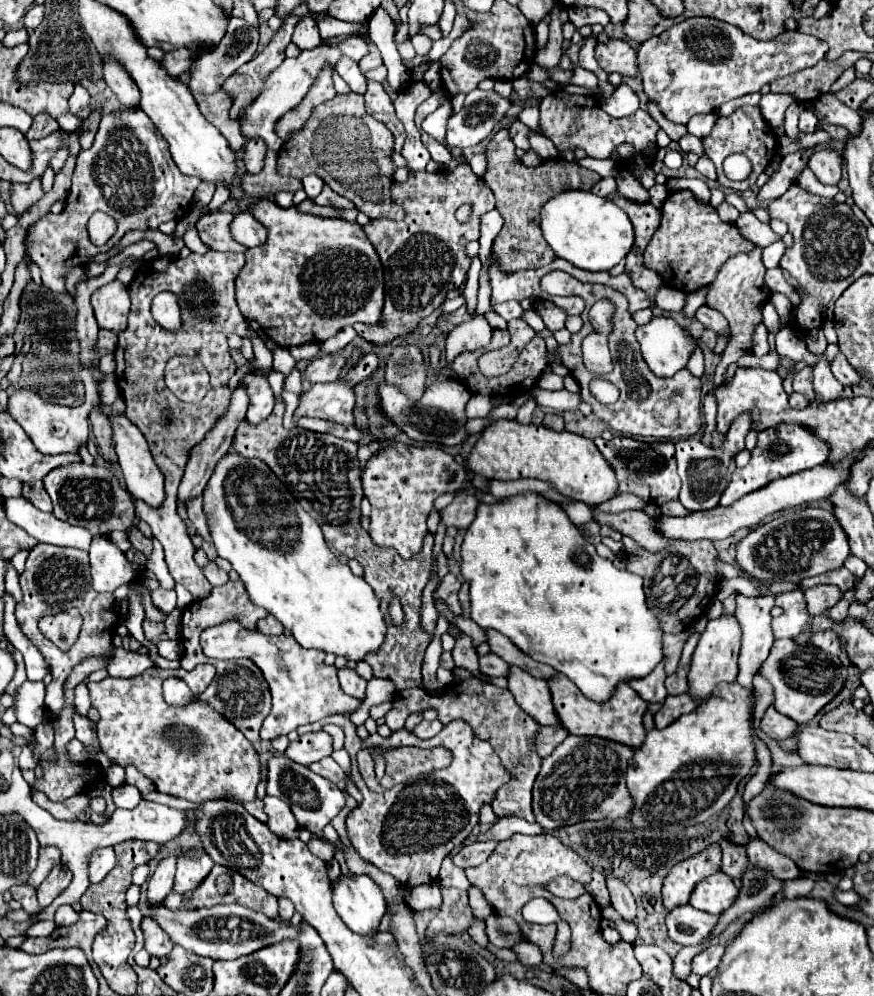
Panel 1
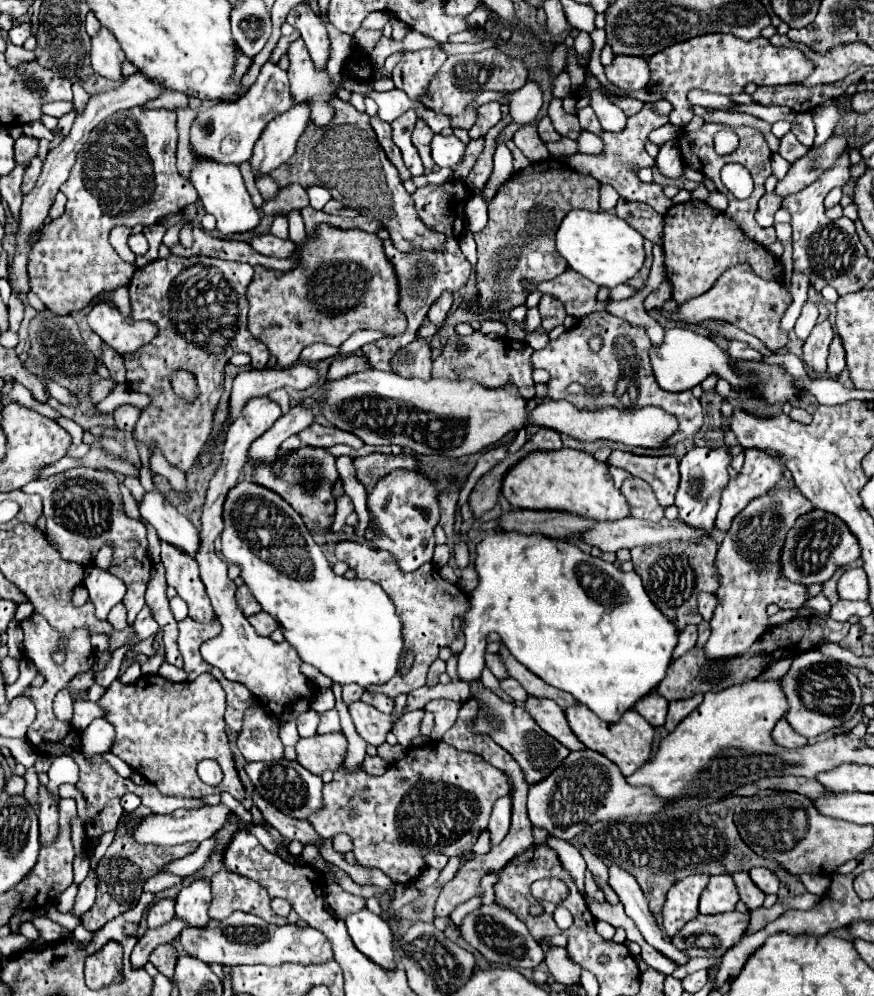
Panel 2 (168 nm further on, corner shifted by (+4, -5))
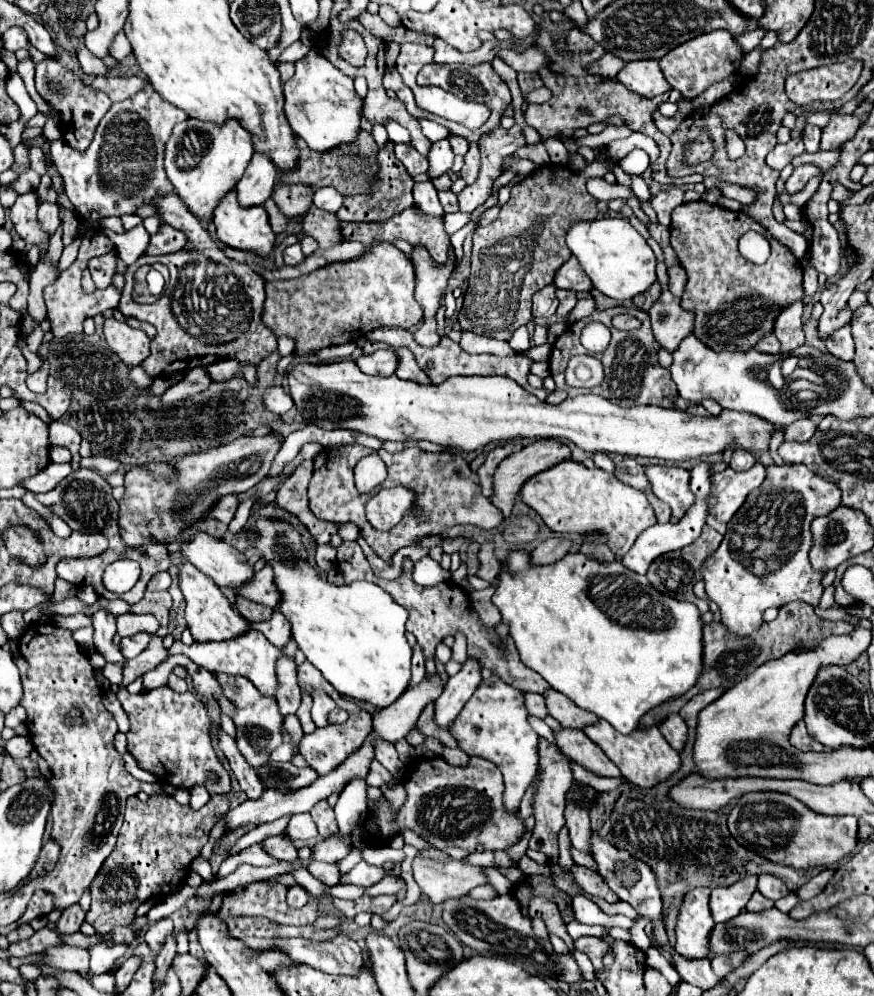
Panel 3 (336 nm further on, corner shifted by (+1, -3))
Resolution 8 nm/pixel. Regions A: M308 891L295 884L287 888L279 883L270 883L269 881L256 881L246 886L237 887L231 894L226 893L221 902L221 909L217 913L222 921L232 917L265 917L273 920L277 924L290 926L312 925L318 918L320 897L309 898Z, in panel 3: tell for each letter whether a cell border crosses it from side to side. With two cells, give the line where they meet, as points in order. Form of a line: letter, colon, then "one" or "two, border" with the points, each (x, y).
A: two, border (288, 888), (286, 901), (291, 906), (301, 907), (310, 899)

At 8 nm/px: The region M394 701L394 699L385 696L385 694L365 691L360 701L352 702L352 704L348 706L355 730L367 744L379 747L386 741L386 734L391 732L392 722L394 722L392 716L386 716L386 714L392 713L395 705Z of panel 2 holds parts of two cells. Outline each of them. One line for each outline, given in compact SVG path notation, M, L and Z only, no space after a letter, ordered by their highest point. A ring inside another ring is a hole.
M365 691L361 696L361 701L375 706L384 714L391 714L394 709L394 699L388 698L385 694Z
M364 701L352 702L348 706L355 730L367 744L379 747L392 730L392 716L386 716L375 706Z

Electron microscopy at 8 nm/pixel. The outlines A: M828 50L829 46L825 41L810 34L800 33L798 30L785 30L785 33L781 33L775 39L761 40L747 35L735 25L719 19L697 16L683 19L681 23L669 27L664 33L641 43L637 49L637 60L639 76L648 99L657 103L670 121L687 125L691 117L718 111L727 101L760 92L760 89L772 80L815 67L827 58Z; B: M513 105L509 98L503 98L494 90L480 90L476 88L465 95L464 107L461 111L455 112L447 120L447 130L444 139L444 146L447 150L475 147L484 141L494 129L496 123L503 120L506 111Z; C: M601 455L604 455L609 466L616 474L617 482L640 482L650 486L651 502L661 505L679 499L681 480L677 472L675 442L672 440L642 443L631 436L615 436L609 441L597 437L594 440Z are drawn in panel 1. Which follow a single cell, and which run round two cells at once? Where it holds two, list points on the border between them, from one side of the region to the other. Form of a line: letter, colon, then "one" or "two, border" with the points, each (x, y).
A: one
B: one
C: one

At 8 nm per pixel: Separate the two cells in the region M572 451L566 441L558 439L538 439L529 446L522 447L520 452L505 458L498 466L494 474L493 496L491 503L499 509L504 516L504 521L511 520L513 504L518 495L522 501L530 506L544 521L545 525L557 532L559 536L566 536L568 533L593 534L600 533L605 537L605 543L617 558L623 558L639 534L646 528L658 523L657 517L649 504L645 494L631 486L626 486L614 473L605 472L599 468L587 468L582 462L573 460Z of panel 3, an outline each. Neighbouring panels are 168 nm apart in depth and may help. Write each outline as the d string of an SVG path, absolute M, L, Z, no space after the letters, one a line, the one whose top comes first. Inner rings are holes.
M538 439L529 446L522 447L520 452L512 454L511 457L505 458L503 462L498 466L498 470L494 474L493 484L493 496L491 497L491 503L499 509L500 513L504 516L504 521L511 520L513 504L515 499L520 495L520 490L529 479L534 478L536 474L552 468L559 462L572 459L572 451L569 444L566 441L558 439Z
M573 459L559 462L552 468L536 474L524 484L520 490L520 496L525 504L539 514L545 525L553 532L557 532L559 536L566 536L571 532L582 535L603 534L605 543L619 559L629 552L639 534L658 523L653 507L643 492L626 486L615 477L614 473L611 474L596 467L587 468L582 462Z

